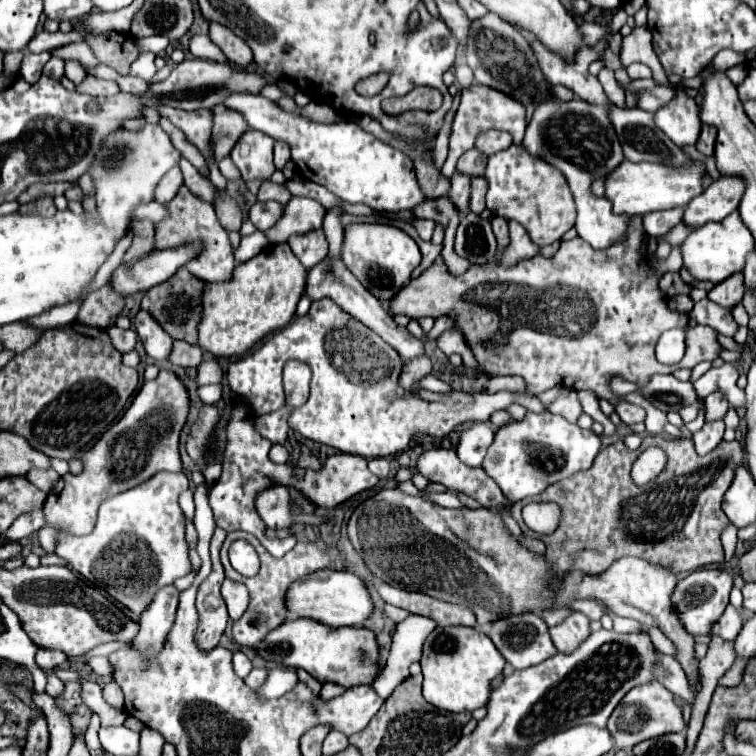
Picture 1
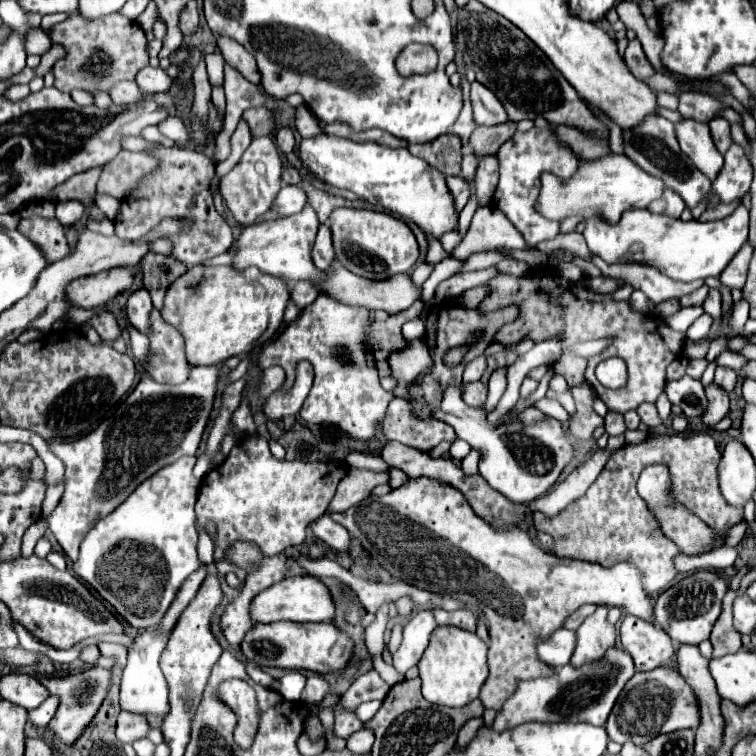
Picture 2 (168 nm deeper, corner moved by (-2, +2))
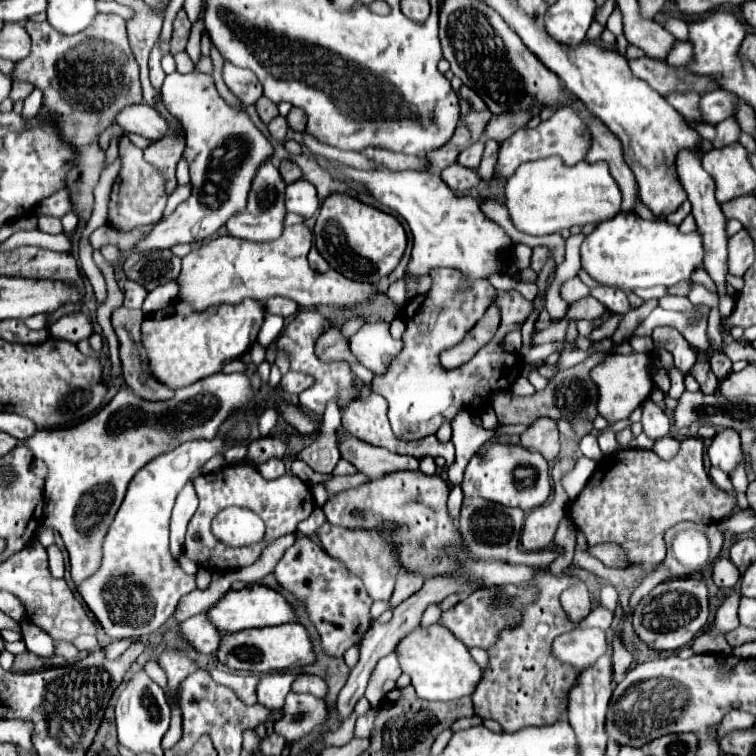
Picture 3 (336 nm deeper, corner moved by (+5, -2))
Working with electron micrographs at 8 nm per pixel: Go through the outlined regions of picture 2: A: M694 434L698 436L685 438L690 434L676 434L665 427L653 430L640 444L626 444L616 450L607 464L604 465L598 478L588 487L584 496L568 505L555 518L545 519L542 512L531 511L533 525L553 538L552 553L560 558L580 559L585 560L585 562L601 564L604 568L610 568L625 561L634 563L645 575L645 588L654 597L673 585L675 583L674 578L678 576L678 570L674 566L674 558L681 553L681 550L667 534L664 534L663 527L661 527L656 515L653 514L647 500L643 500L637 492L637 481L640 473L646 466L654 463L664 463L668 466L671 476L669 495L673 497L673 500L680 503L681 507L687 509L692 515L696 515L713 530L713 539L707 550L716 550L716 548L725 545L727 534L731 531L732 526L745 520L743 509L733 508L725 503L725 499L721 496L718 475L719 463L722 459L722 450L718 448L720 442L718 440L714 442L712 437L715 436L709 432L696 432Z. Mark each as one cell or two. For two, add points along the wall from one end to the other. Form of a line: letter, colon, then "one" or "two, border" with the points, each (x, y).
A: one

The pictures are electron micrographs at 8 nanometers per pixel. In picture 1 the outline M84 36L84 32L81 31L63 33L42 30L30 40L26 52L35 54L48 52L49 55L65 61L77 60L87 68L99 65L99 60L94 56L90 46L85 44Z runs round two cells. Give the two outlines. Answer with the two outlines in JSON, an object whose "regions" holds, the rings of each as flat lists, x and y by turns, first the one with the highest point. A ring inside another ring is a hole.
{"regions":[[[42,30,30,40,26,52,35,54,41,54,41,52,50,53,51,50,70,45,71,42,81,42,84,40,84,36,84,32,81,31,63,33,60,31,47,32,47,30]],[[85,41,81,42,71,42,70,45,64,45,58,49,51,50,49,55,57,56,62,60,77,60,82,66,87,68,99,65,99,60,94,56,88,44]]]}

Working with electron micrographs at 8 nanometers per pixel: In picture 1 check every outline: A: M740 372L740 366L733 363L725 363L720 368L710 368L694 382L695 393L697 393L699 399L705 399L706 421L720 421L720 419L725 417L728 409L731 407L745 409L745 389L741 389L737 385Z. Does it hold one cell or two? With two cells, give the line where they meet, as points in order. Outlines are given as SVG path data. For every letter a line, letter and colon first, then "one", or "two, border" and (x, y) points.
A: two, border (704, 398), (712, 391), (718, 389), (731, 406)

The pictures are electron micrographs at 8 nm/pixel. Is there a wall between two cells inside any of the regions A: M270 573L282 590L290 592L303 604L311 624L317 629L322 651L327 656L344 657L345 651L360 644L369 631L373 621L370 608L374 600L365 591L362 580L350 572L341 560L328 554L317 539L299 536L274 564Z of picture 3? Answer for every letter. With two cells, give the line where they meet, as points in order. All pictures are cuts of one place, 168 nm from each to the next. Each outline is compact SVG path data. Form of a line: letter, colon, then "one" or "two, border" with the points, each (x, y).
A: one

